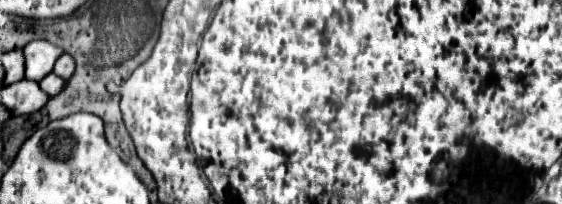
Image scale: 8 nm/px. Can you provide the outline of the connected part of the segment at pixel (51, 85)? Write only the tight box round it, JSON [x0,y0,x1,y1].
[40,72,64,96]

